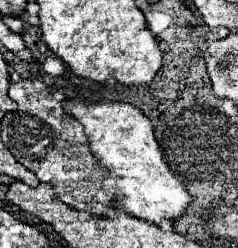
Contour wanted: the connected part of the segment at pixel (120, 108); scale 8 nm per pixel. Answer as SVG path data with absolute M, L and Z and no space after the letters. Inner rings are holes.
M75 98L65 100L63 108L87 128L85 134L89 138L91 152L111 176L117 176L115 202L121 210L153 224L159 224L161 220L175 220L185 212L191 196L167 168L155 140L151 120L139 108L127 102L79 102Z

